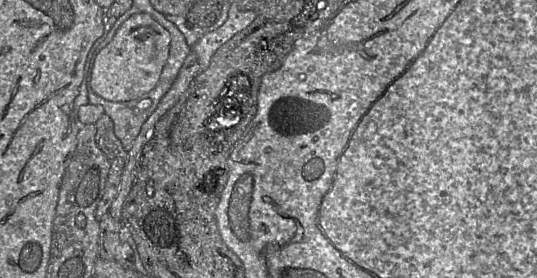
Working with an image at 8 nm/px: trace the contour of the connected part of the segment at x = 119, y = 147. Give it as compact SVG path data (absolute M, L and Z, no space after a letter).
M106 113L94 125L96 127L96 144L111 164L106 190L103 199L97 207L97 218L100 223L101 218L111 213L112 204L118 195L118 188L129 154L115 135L114 123Z

